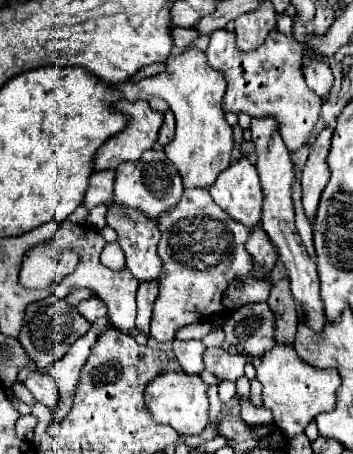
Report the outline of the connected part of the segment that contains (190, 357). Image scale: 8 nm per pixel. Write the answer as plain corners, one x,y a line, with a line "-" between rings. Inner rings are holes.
173,340
173,354
177,358
177,362
181,364
183,372
187,374
199,374
205,366
203,366
203,342
201,340

